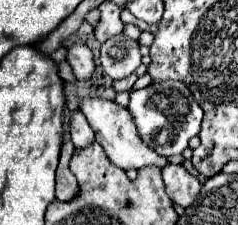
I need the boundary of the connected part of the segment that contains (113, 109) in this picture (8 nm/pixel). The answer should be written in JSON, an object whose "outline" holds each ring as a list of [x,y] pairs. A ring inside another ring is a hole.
{"outline":[[[88,98],[82,102],[80,106],[82,114],[86,116],[88,124],[92,126],[92,130],[96,132],[96,142],[100,142],[100,146],[104,148],[104,152],[108,154],[108,158],[122,170],[130,170],[130,168],[144,168],[144,166],[158,166],[164,168],[168,162],[166,156],[156,154],[150,146],[146,146],[146,142],[140,138],[140,132],[136,130],[136,122],[132,122],[132,114],[128,114],[128,108],[110,102],[110,100],[102,100],[102,98]]]}

